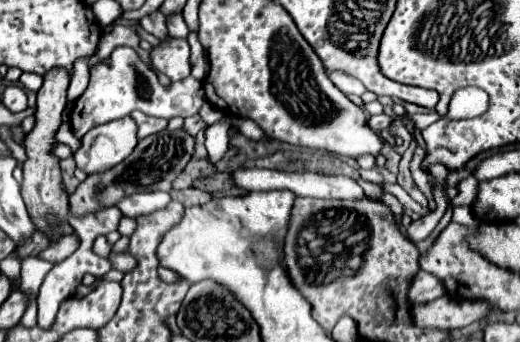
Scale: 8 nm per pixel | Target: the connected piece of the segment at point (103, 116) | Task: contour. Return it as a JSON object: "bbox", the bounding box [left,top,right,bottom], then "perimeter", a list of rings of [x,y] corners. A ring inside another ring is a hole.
{"bbox":[70,47,206,137],"perimeter":[[[116,47],[112,55],[90,69],[90,85],[82,93],[82,97],[74,103],[70,113],[72,131],[76,137],[82,137],[94,125],[108,123],[112,119],[122,119],[132,111],[142,111],[150,117],[192,117],[200,111],[206,101],[202,81],[194,77],[186,77],[180,81],[180,91],[170,91],[158,81],[158,75],[140,59],[140,55],[132,47]]]}

